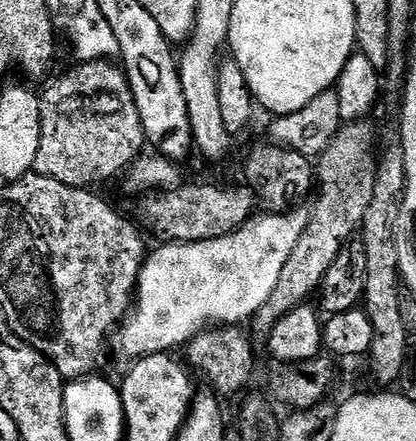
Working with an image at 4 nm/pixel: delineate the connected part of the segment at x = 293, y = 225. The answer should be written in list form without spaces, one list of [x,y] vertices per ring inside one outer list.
[[[262,212],[251,216],[238,230],[218,239],[159,245],[159,250],[155,254],[153,251],[143,261],[132,312],[127,313],[120,323],[120,333],[117,335],[119,348],[130,360],[146,358],[149,354],[174,352],[177,346],[183,347],[190,339],[215,324],[242,324],[245,318],[246,321],[253,319],[264,300],[272,296],[272,288],[276,288],[276,280],[280,280],[284,264],[288,264],[288,256],[292,256],[292,248],[296,248],[300,236],[306,230],[307,215],[298,213]]]

